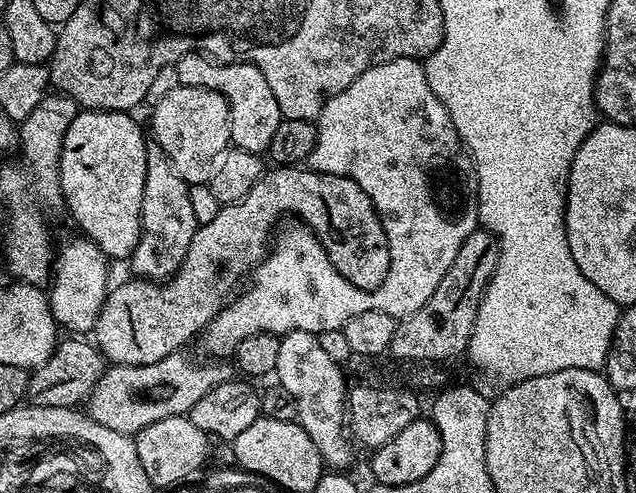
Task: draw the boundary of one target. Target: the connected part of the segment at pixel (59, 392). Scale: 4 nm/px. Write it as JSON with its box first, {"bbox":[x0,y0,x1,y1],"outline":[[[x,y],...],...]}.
{"bbox":[26,336,105,408],"outline":[[[67,336],[56,345],[55,351],[45,360],[45,364],[30,371],[27,380],[26,401],[32,407],[52,406],[65,408],[78,407],[91,397],[93,388],[103,375],[105,359],[94,341],[83,336]]]}

